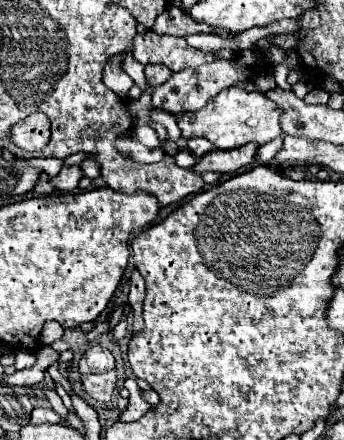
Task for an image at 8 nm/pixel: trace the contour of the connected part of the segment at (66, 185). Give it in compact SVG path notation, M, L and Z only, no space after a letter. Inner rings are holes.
M64 164L64 168L60 170L60 174L54 176L50 182L52 182L52 186L60 188L62 192L70 192L70 190L74 190L78 186L78 182L80 182L82 176L84 174L82 174L80 164Z

